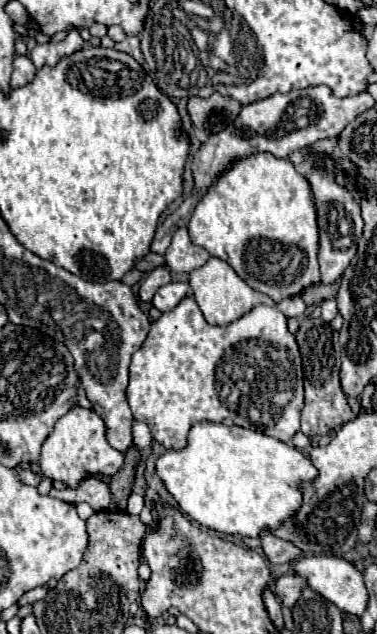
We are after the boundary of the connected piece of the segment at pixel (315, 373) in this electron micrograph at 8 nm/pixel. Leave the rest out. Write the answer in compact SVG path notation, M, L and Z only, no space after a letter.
M305 317L299 325L295 335L297 345L303 355L303 369L305 369L305 407L301 413L301 431L307 437L321 437L333 431L335 427L349 422L355 417L349 409L347 395L339 383L341 371L341 347L339 347L339 333L325 323L321 317Z

